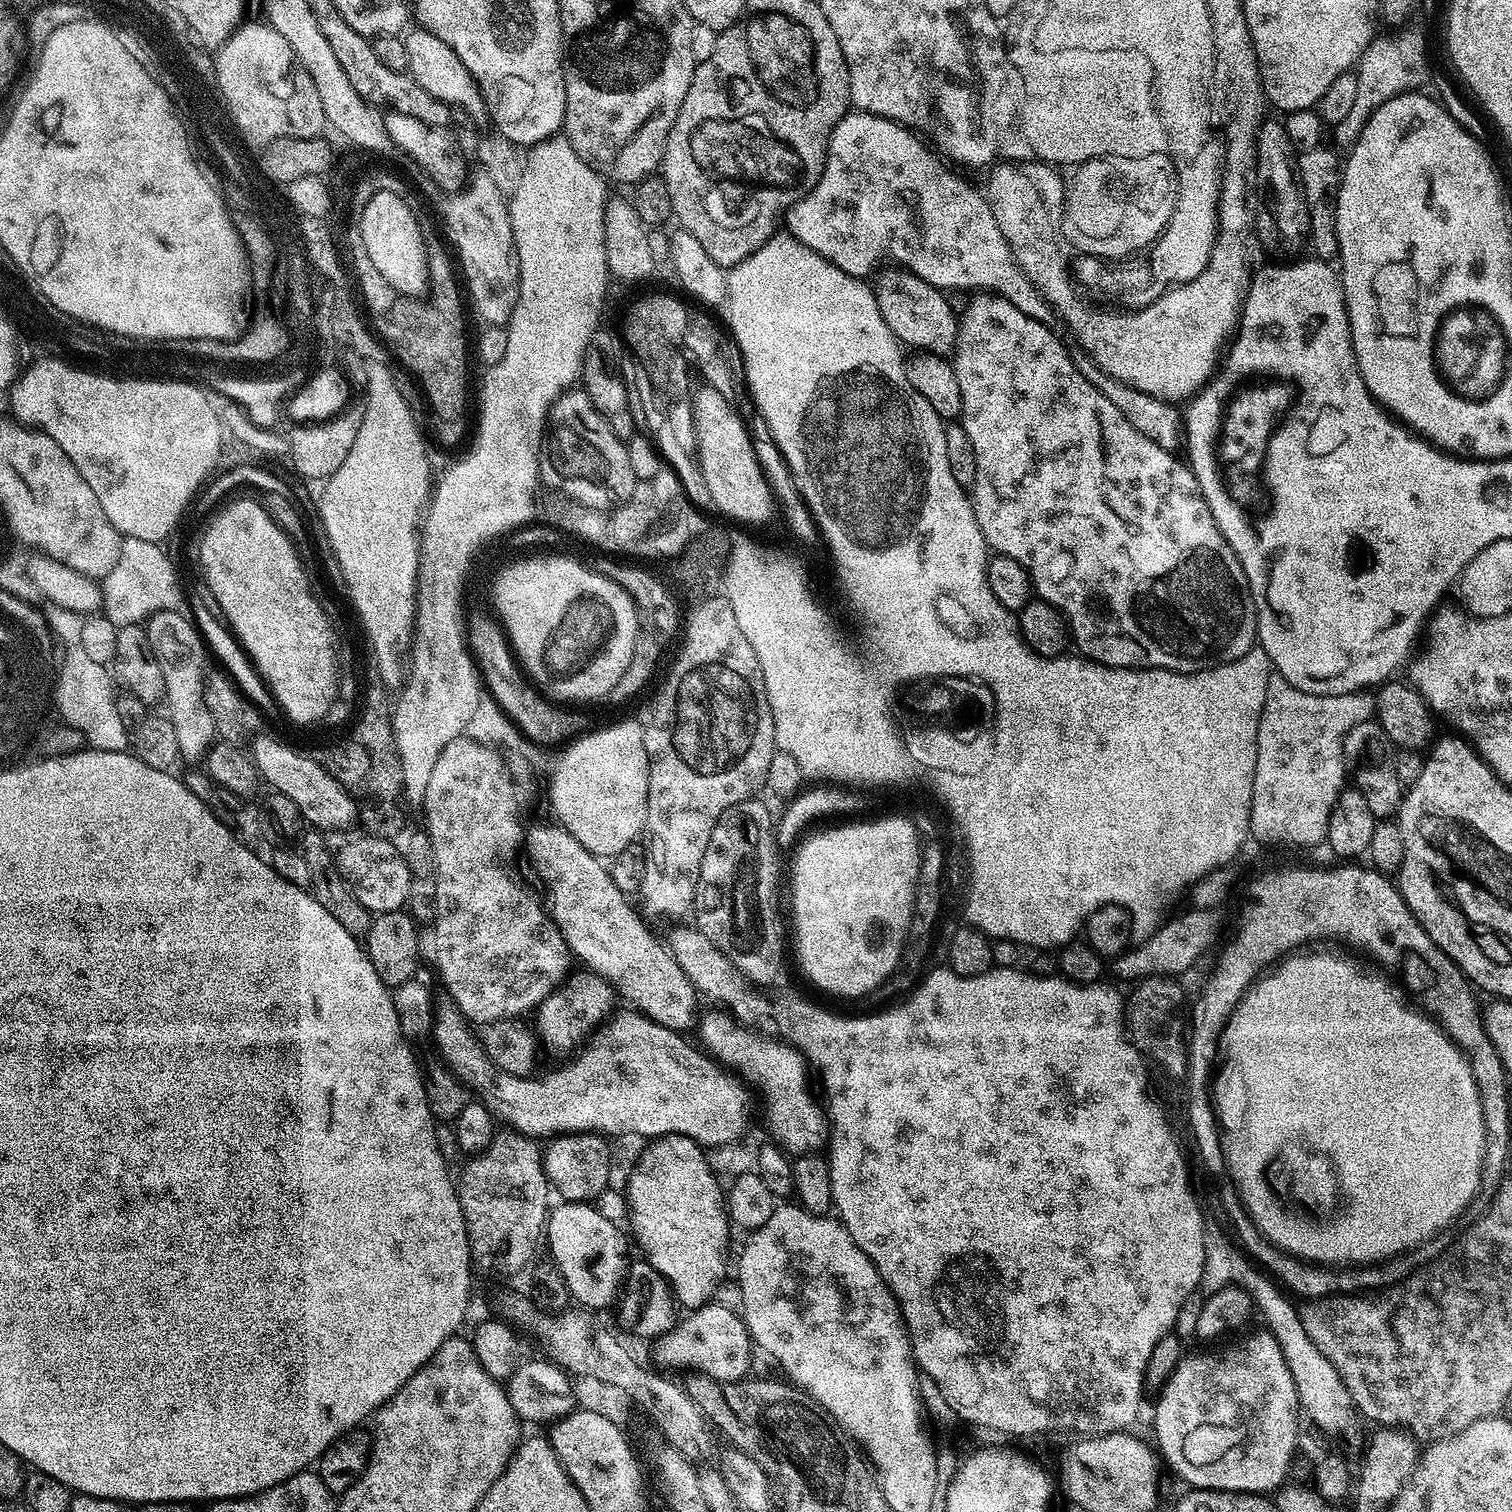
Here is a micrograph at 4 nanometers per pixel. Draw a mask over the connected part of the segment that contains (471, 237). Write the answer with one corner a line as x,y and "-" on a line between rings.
484,174
484,176
476,176
476,177
475,176
476,175
473,175
471,177
470,183
467,185
467,187
465,187
463,189
462,192
459,193
459,196
458,196
458,199
460,199
460,224
461,224
461,228
450,229
448,232
449,237
447,236
447,239
450,241
450,244
451,244
450,239
452,239
452,244
454,247
456,247
457,254
460,255
460,264
459,264
459,260
458,260
458,268
459,268
459,271
462,273
462,276
463,276
462,271
464,271
464,276
466,279
468,279
468,288
467,288
467,284
466,284
466,292
467,292
467,295
468,295
468,292
470,295
472,295
472,304
474,307
476,307
477,314
480,315
482,319
484,319
483,323
485,325
503,325
504,326
504,325
507,325
508,319
512,316
512,311
514,310
514,306
518,302
518,294
520,293
520,263
518,262
518,254
516,253
516,243
514,242
514,234
512,233
512,227
510,226
510,214
508,213
508,200
506,199
506,192
499,188
499,186
495,183
495,181
492,180
491,175

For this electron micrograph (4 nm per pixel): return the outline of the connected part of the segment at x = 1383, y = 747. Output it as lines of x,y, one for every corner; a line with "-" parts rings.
1375,719
1358,722
1346,734
1344,739
1344,767
1352,772
1351,783
1366,798
1370,810
1377,818
1392,818
1400,811
1400,801
1406,791
1405,785
1400,783
1396,769
1396,757
1392,739
1382,730
1382,726

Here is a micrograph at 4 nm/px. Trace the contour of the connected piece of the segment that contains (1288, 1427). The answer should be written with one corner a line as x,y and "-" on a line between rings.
1266,1330
1259,1331
1260,1332
1254,1333
1253,1336
1246,1337
1241,1344
1236,1344
1233,1346
1233,1348
1222,1349
1217,1356
1185,1355
1181,1360
1178,1361
1176,1369
1170,1374
1168,1380
1163,1384
1163,1387
1159,1389
1158,1394
1160,1394
1160,1397
1158,1397
1156,1400
1156,1444
1158,1447
1160,1447
1158,1452
1160,1456
1161,1454
1164,1455
1165,1462
1168,1463
1169,1466
1172,1467
1173,1470
1176,1471
1186,1483
1188,1483
1188,1486
1191,1486
1192,1488
1209,1488
1210,1490
1226,1490
1227,1492
1258,1492
1261,1494
1272,1494
1285,1487
1287,1480
1284,1479
1287,1478
1288,1471
1290,1471
1292,1468
1292,1459
1294,1459
1296,1456
1296,1443
1298,1443
1300,1440
1301,1417
1298,1415
1298,1413
1301,1411
1300,1399
1298,1398
1298,1390
1294,1386
1294,1378
1290,1378
1290,1370
1286,1366
1286,1358
1282,1358
1282,1350
1278,1346
1278,1342

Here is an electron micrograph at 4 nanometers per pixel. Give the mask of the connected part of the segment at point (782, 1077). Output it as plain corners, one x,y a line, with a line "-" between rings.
720,1010
712,1011
716,1012
710,1013
705,1020
703,1017
698,1024
704,1038
703,1047
719,1063
738,1073
764,1094
764,1102
768,1106
768,1122
773,1134
777,1136
775,1139
792,1154
815,1153
822,1149
820,1147
823,1144
825,1147
829,1139
826,1112
821,1101
817,1097
816,1101
808,1093
810,1072
804,1057
786,1043
774,1038
763,1038
741,1026
731,1015

